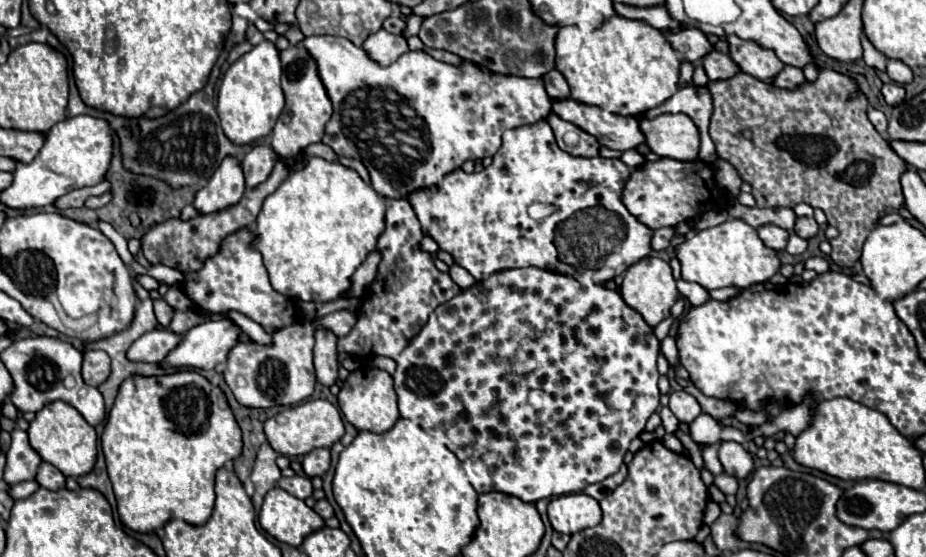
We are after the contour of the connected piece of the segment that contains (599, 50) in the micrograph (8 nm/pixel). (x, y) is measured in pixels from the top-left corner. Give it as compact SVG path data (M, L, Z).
M612 15L600 29L594 29L592 33L584 33L580 29L576 29L576 25L568 25L568 27L560 27L558 35L556 35L556 69L566 77L568 85L570 85L570 97L574 101L582 101L582 103L590 103L596 105L600 109L606 109L610 113L618 113L618 115L640 115L656 105L660 105L662 101L666 101L668 97L672 97L678 91L678 77L680 77L680 55L676 53L676 49L672 49L672 45L668 45L668 39L664 33L660 33L658 29L652 29L648 23L644 21L632 21L620 15Z

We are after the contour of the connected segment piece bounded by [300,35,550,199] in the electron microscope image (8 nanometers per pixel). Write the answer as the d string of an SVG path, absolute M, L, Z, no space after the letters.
M320 35L320 37L306 37L300 47L308 49L310 55L316 59L318 63L318 73L320 73L320 79L328 91L328 97L332 99L334 103L334 115L332 119L328 121L326 129L324 129L324 137L322 137L322 143L330 145L340 157L352 157L352 159L360 159L366 169L370 171L370 179L372 179L372 189L378 193L378 195L384 195L384 197L394 197L394 199L406 199L410 191L418 189L418 187L434 187L442 181L442 177L458 167L462 167L464 161L468 159L484 159L484 157L492 157L498 149L500 149L500 141L502 141L502 133L506 129L514 129L514 127L520 127L520 125L530 125L530 123L536 123L540 119L546 119L550 115L550 97L546 95L544 91L544 83L542 79L524 79L524 77L506 77L506 75L498 75L498 73L492 73L476 63L470 63L466 61L462 67L456 67L456 65L448 65L448 63L442 63L442 61L436 61L434 57L430 57L426 51L410 51L410 53L404 53L398 61L390 63L388 67L382 67L378 65L376 61L372 61L368 57L368 53L364 53L362 47L356 47L350 39L346 37L330 37L330 35Z

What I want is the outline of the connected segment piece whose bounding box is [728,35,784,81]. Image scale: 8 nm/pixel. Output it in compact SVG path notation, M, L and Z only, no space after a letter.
M730 35L728 43L730 57L738 63L738 67L760 81L772 81L776 73L784 69L784 63L776 57L776 53L772 53L772 49L756 45L756 41L744 41L736 35Z

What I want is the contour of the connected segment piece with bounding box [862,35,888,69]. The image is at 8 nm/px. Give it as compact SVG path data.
M862 35L862 47L864 47L864 61L866 61L870 67L874 67L874 69L884 69L884 67L886 67L886 59L888 59L888 57L884 57L884 53L880 53L880 51L868 41L866 35Z

